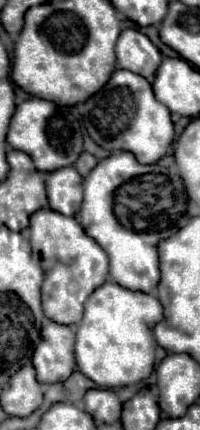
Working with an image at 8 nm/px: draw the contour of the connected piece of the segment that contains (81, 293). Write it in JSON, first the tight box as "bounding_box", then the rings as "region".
{"bounding_box":[31,208,107,324],"region":[[[51,208],[37,210],[31,216],[31,258],[43,270],[42,310],[59,324],[79,324],[87,296],[107,278],[107,254],[85,234],[75,218],[57,214]]]}

